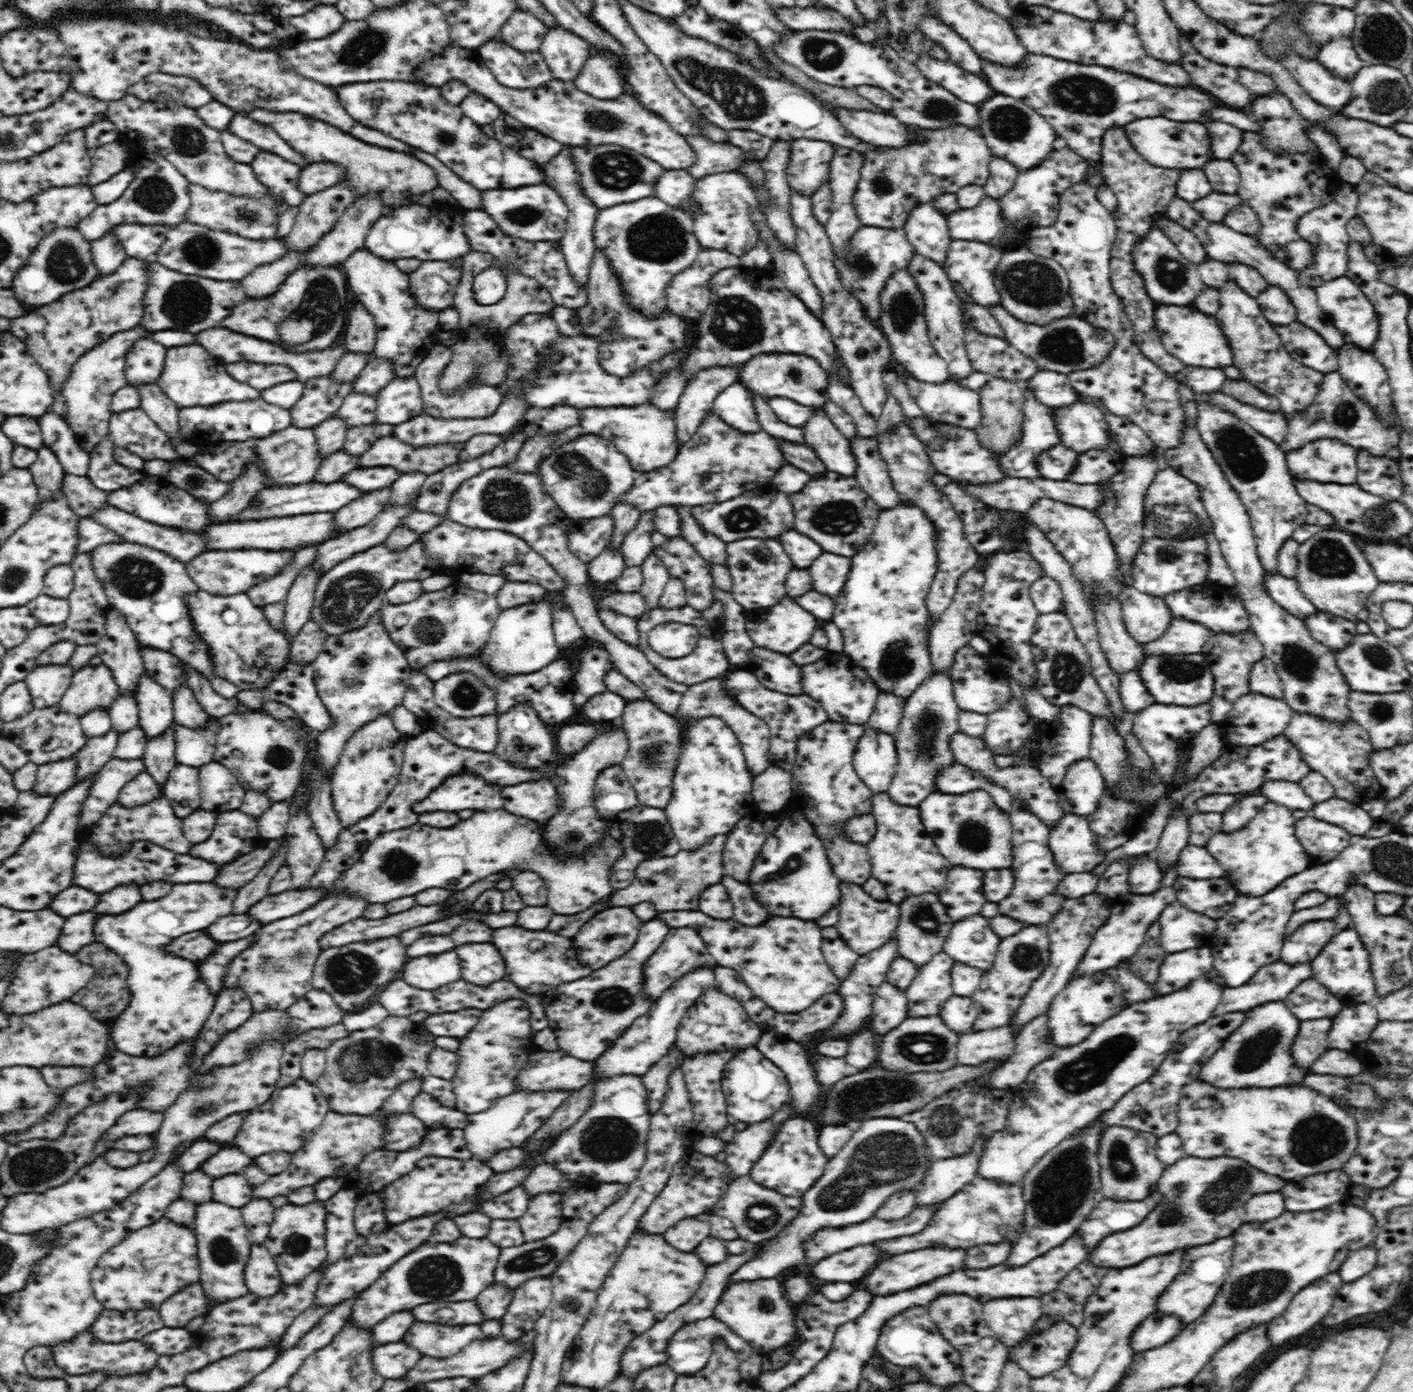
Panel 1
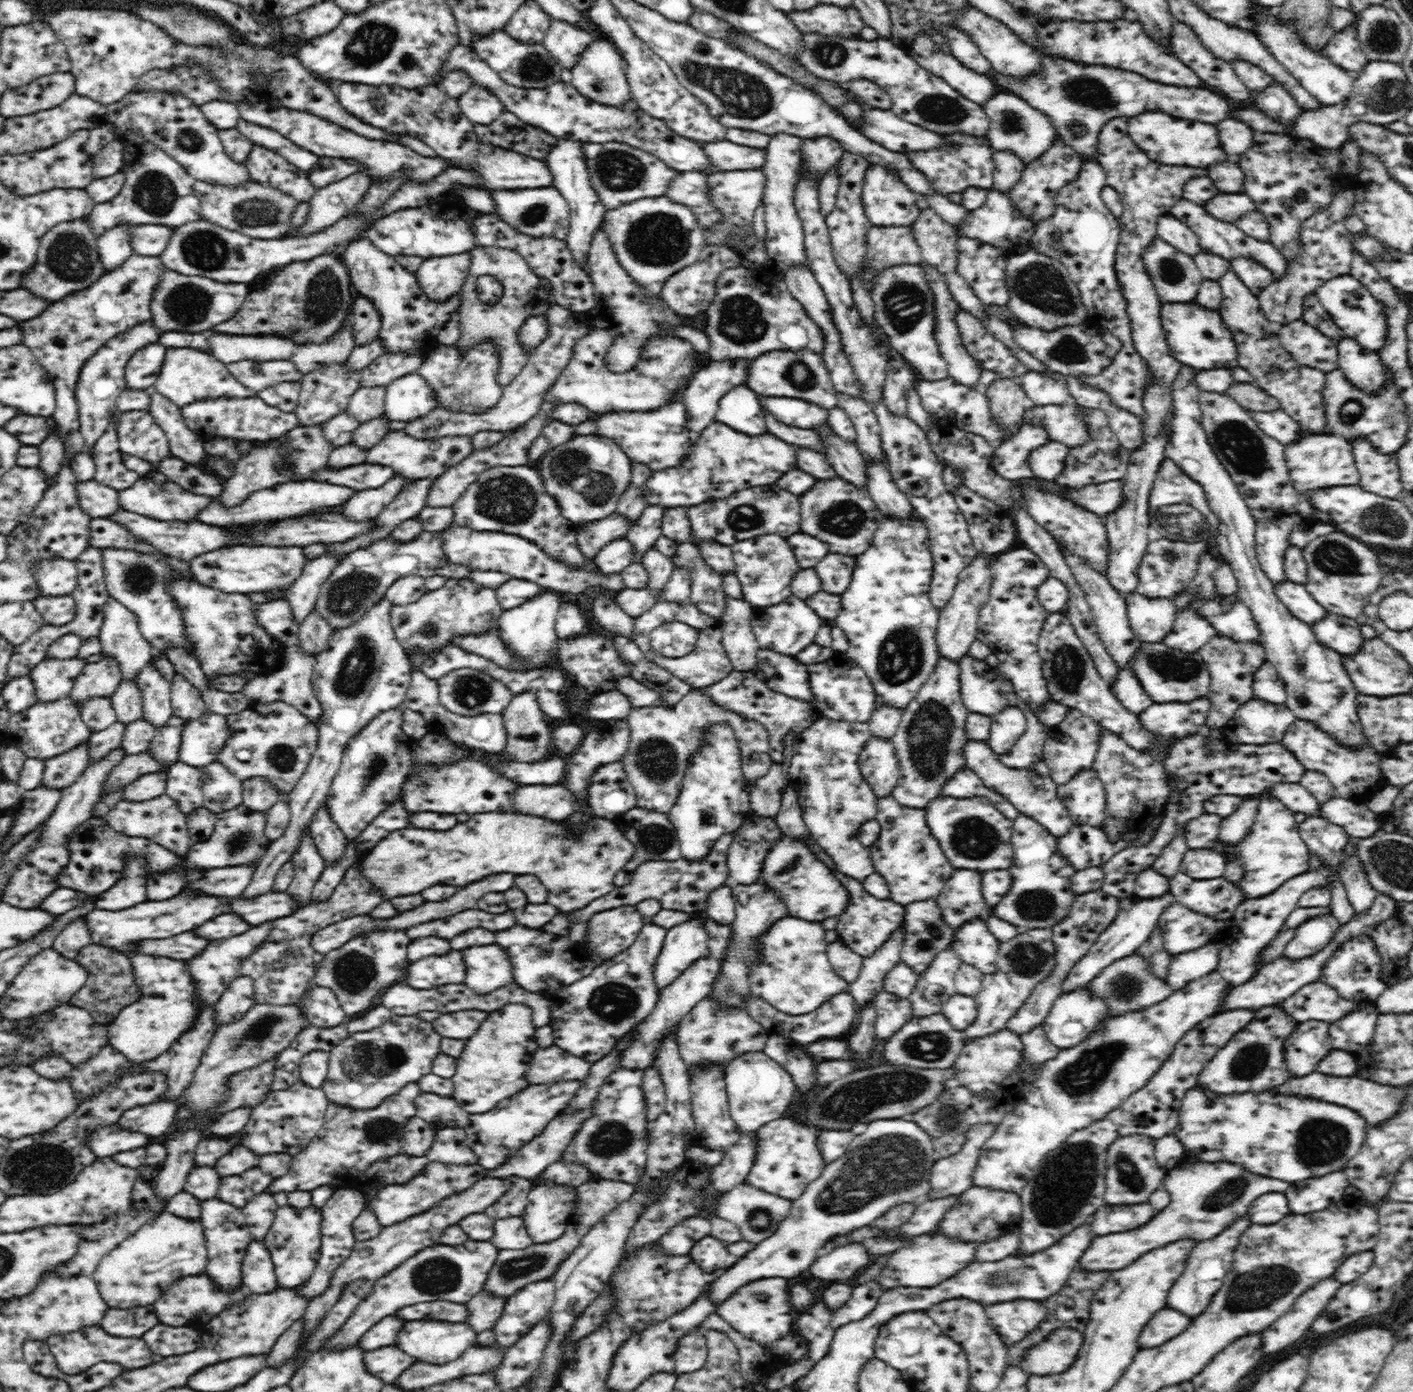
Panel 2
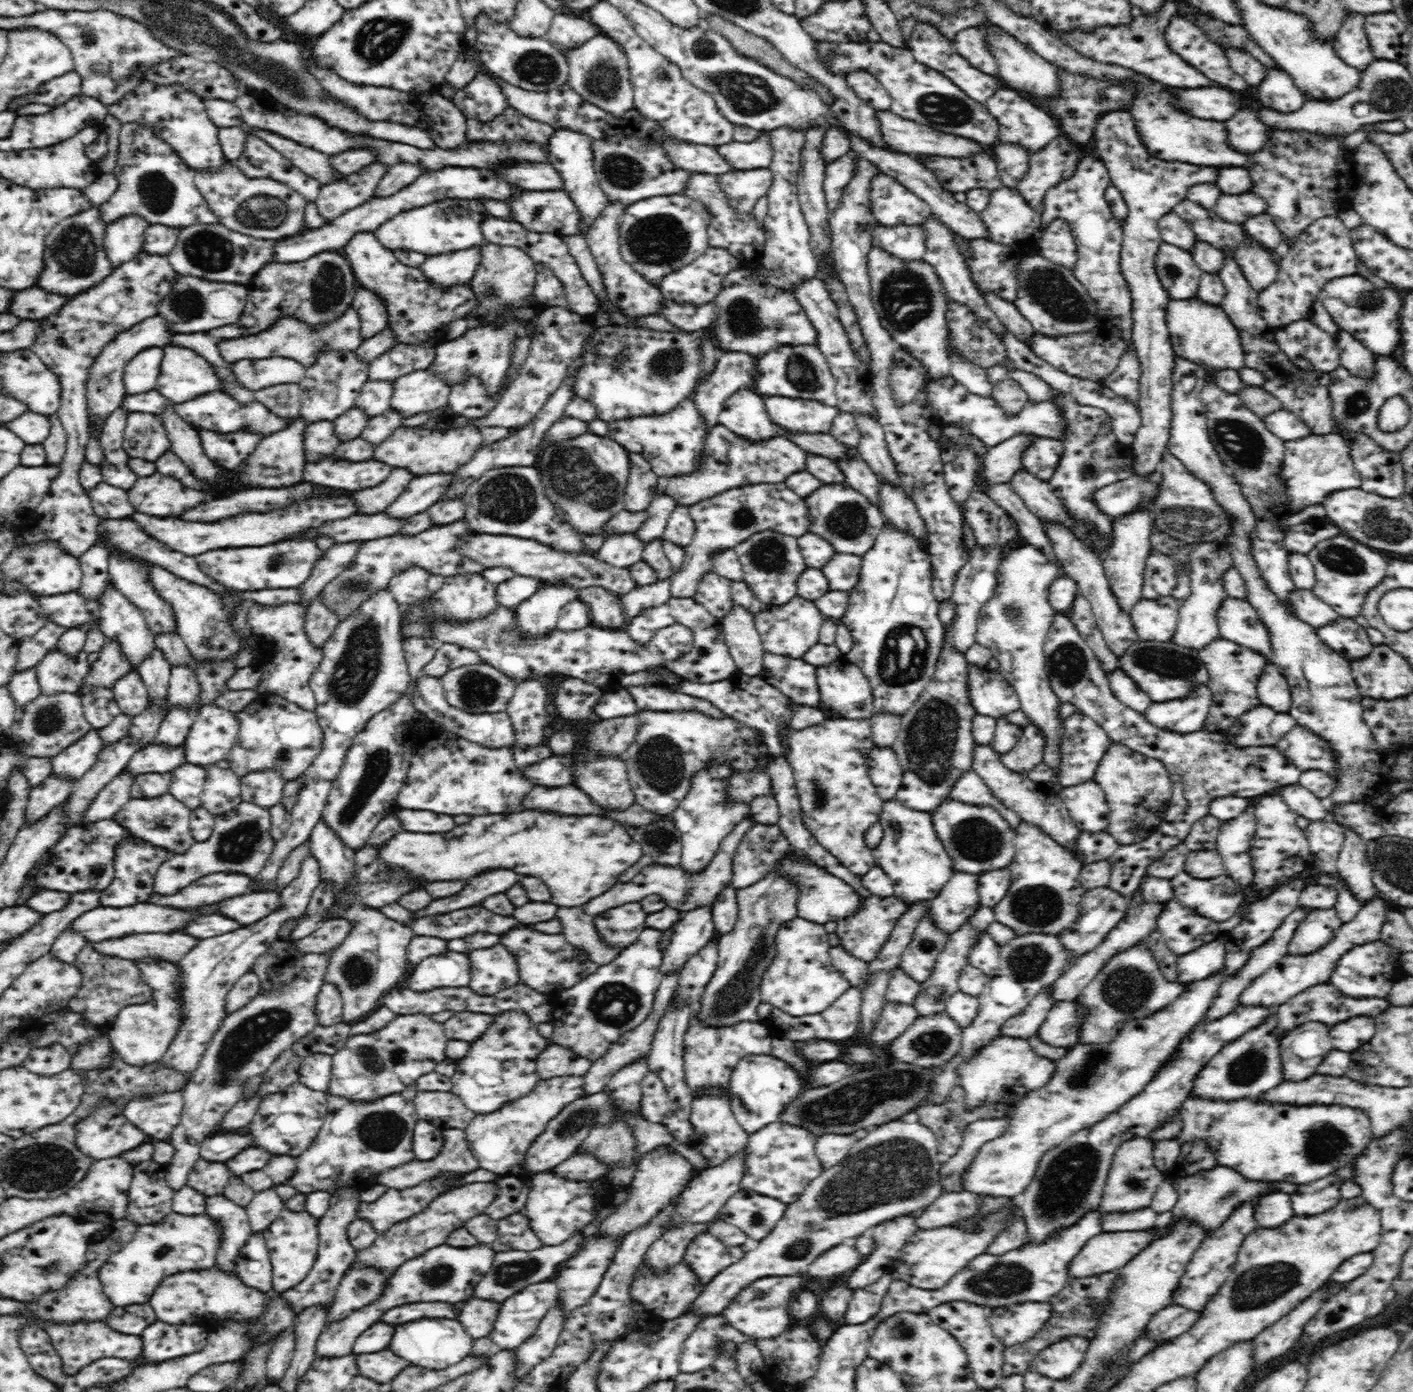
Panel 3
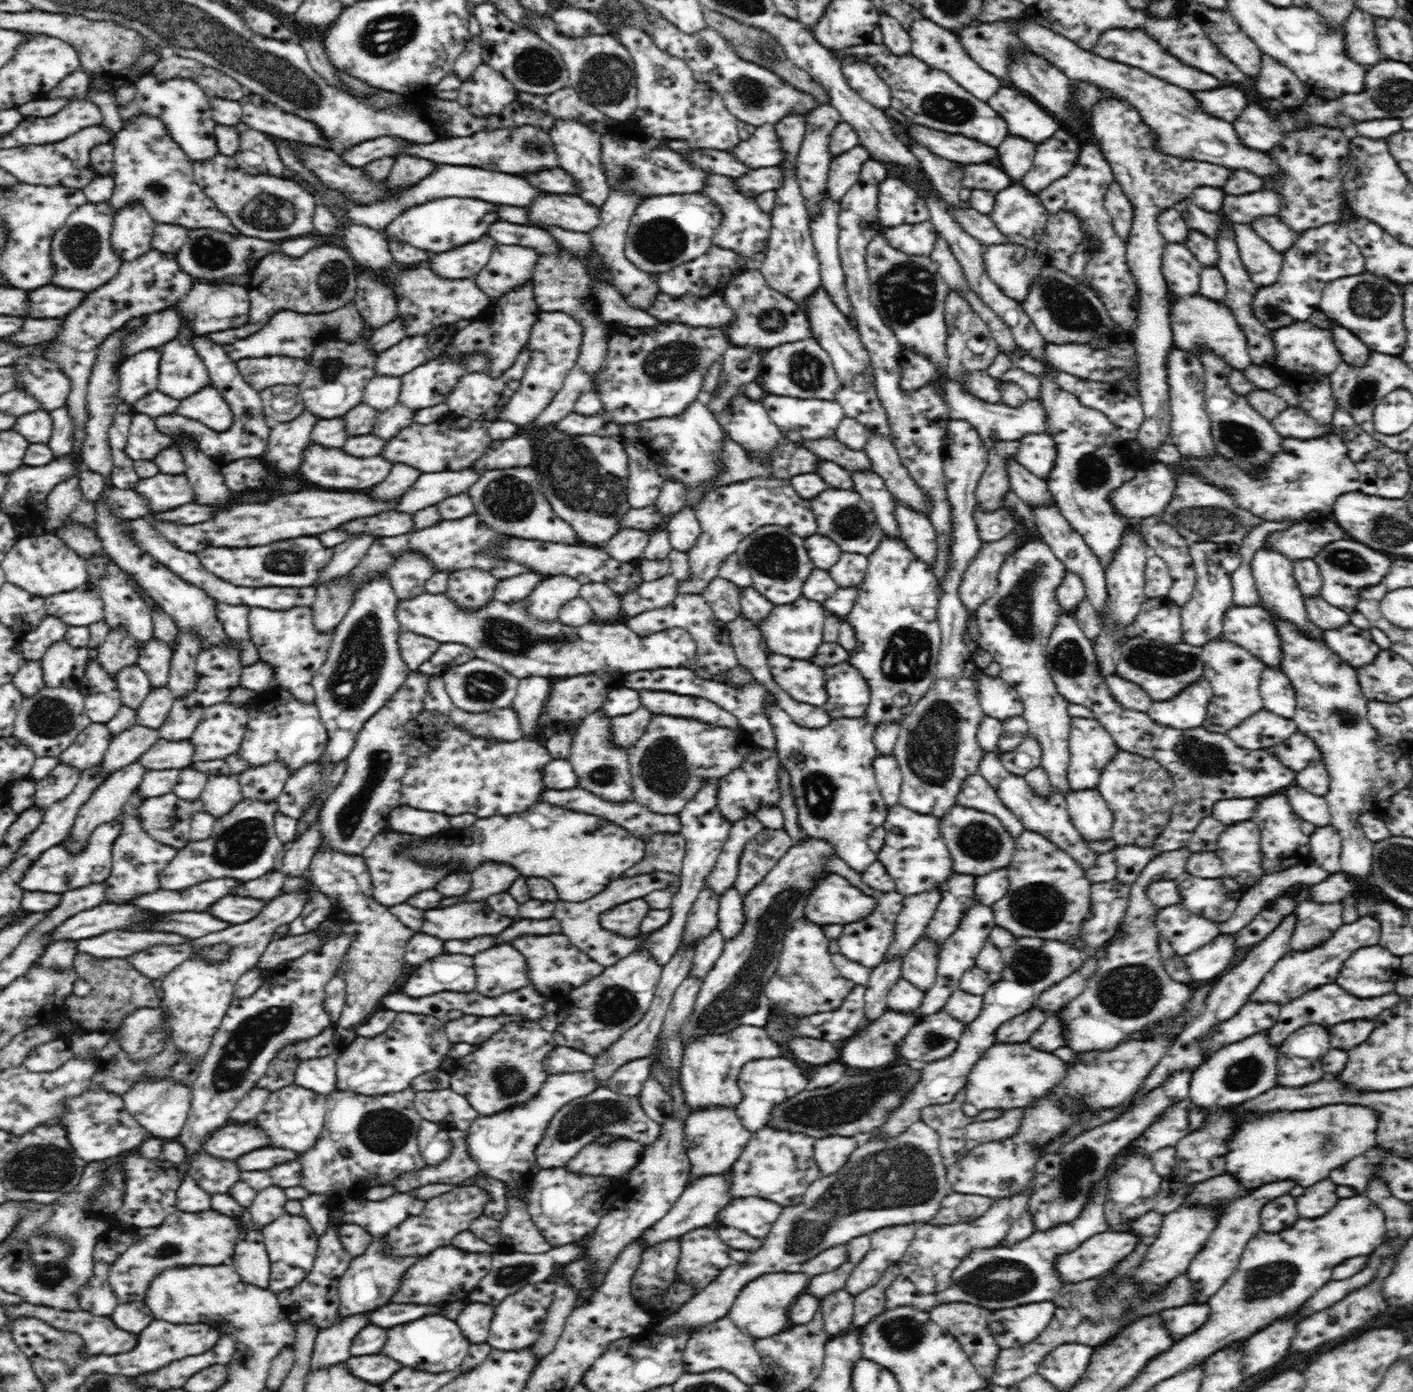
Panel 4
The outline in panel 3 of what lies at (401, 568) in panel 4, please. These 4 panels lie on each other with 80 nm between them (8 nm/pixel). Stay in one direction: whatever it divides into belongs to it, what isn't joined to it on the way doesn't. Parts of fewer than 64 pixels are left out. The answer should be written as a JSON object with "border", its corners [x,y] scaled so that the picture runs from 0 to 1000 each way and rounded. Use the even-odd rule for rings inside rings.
{"border":[[[290,407],[289,409],[286,409],[286,411],[276,415],[274,423],[280,430],[280,432],[286,437],[304,428],[304,425],[301,422],[304,414],[304,411],[301,411],[299,408]]]}

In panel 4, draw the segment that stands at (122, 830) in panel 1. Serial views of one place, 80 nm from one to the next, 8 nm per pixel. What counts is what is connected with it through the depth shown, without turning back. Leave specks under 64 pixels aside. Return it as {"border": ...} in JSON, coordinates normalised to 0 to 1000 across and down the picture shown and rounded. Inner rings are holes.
{"border":[[[122,570],[102,575],[96,582],[100,596],[113,606],[129,611],[133,608],[136,587],[143,583],[143,575],[130,575]]]}

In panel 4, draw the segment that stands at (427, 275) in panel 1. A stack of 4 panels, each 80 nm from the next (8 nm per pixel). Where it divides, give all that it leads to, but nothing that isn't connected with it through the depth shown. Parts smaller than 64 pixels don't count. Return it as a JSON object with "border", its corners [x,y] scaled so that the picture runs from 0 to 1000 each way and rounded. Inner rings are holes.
{"border":[[[343,168],[333,175],[306,182],[303,193],[314,200],[335,200],[345,189],[351,175],[346,168]]]}

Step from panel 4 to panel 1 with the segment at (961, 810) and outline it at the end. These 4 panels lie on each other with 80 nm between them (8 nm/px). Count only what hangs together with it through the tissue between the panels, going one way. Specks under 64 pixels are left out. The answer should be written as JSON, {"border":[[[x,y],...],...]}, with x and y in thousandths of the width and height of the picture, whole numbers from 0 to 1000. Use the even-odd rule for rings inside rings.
{"border":[[[697,568],[678,571],[660,570],[649,580],[655,598],[660,601],[665,614],[672,618],[672,621],[691,624],[695,626],[715,624],[715,589],[714,585],[708,582]]]}

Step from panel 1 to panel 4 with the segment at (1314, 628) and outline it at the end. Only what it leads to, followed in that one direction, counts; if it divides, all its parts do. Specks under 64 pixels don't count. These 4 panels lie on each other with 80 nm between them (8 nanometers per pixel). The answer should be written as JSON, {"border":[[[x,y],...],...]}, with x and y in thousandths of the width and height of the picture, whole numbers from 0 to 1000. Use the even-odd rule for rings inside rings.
{"border":[[[957,448],[936,453],[936,460],[958,481],[970,476],[977,466],[971,460],[968,452],[961,451]]]}

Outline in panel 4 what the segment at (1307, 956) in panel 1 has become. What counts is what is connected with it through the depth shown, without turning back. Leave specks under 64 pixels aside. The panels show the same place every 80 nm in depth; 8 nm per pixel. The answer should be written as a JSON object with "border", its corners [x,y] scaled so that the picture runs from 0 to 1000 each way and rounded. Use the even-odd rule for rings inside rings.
{"border":[[[920,636],[915,639],[919,651],[916,652],[917,664],[912,679],[914,682],[929,682],[937,678],[950,665],[950,649],[933,649],[926,645],[927,636]]]}

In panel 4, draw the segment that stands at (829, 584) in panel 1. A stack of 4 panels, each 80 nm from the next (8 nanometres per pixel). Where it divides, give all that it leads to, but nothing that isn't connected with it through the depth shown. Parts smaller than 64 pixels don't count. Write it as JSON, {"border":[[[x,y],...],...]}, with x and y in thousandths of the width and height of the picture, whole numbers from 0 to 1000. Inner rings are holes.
{"border":[[[595,397],[594,402],[585,410],[591,420],[594,422],[600,422],[600,421],[608,421],[612,415],[614,407],[614,399]]]}

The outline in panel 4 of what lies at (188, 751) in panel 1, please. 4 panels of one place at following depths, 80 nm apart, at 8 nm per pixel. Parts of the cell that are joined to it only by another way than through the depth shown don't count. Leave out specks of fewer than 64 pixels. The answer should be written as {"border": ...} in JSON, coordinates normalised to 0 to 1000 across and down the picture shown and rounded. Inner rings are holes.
{"border":[[[159,504],[143,510],[142,518],[134,531],[137,535],[136,547],[159,546],[167,541],[174,527],[175,519],[173,506]]]}

